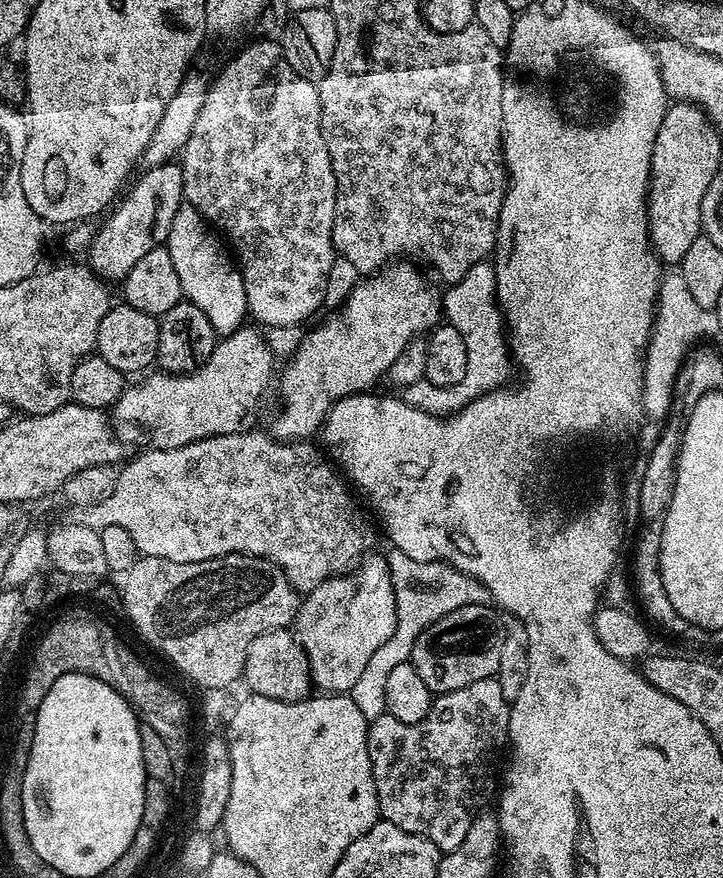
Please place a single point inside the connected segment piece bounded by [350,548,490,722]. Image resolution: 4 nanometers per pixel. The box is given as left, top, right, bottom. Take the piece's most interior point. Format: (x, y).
(423, 591)

